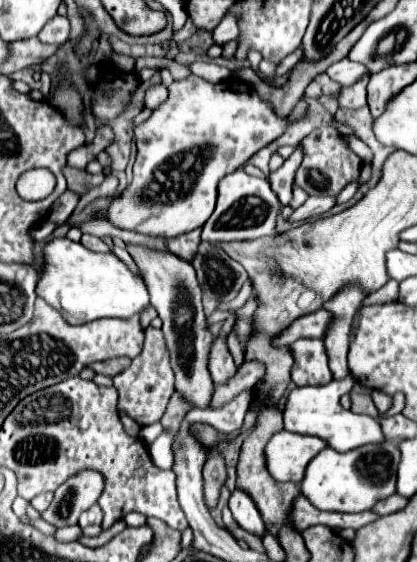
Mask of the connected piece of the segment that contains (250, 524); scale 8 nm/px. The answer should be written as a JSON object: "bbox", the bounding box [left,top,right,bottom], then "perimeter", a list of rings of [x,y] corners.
{"bbox":[230,488,266,538],"perimeter":[[[236,488],[230,496],[230,510],[232,510],[232,516],[234,520],[248,532],[256,534],[262,538],[262,534],[266,532],[264,528],[264,522],[262,522],[262,516],[254,504],[254,500],[240,488]]]}

